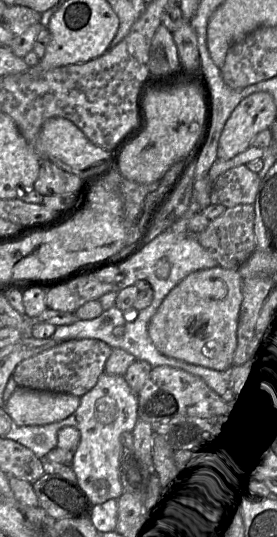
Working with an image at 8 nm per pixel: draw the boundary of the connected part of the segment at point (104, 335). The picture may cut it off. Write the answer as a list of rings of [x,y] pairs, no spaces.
[[[114,306],[104,310],[97,318],[57,326],[52,337],[59,343],[74,339],[98,339],[116,348],[115,344],[120,343],[115,339],[113,329],[117,326],[124,326],[125,323],[125,313]]]

